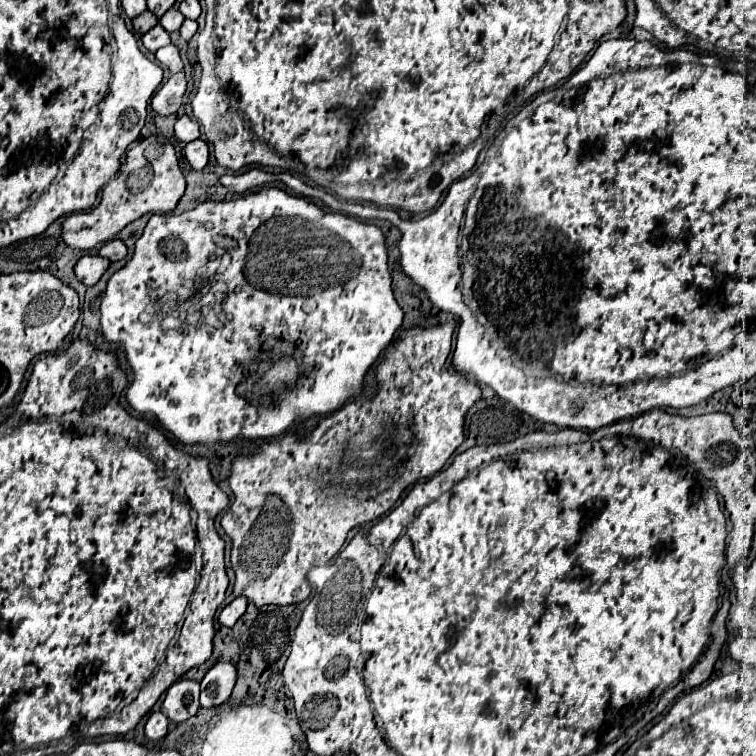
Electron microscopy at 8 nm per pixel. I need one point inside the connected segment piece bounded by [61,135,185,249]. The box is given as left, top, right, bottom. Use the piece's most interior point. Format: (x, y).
(151, 182)

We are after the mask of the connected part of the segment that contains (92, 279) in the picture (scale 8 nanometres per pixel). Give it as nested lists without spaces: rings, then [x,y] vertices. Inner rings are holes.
[[[83,255],[75,265],[75,275],[83,285],[91,287],[101,279],[101,275],[105,273],[107,267],[109,267],[109,261],[105,257],[101,257],[101,255]]]

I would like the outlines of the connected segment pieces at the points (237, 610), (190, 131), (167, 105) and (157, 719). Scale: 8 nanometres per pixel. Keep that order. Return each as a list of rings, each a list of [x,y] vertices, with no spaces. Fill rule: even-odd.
[[[235,597],[229,605],[223,607],[223,611],[219,613],[219,623],[225,627],[233,627],[237,623],[237,619],[245,613],[247,609],[247,599],[245,597]]]
[[[183,115],[177,123],[175,123],[175,137],[183,143],[189,143],[189,141],[195,141],[199,139],[199,125],[189,119],[187,115]]]
[[[179,71],[179,73],[171,75],[167,79],[167,83],[153,95],[151,109],[157,115],[173,115],[173,113],[177,113],[177,109],[183,105],[185,91],[187,91],[185,73]]]
[[[155,711],[155,713],[151,713],[151,717],[147,719],[145,735],[147,735],[147,739],[151,739],[151,741],[163,739],[163,737],[167,735],[167,727],[169,727],[169,719],[167,719],[161,711]]]

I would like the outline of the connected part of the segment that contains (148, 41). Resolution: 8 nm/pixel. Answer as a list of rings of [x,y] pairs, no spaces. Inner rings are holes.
[[[155,25],[151,31],[147,31],[147,33],[141,37],[141,43],[145,45],[145,49],[147,49],[147,51],[155,53],[157,49],[161,49],[161,47],[169,45],[169,43],[171,43],[171,39],[169,39],[169,33],[167,33],[161,25]]]

